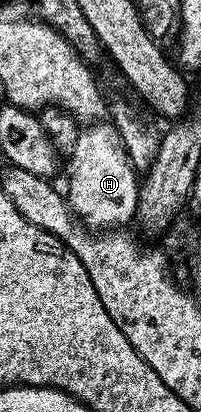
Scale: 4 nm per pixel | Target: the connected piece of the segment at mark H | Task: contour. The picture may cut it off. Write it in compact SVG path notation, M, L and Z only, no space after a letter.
M100 121L84 126L69 157L71 180L65 186L67 203L92 229L121 229L135 219L139 200L139 175L128 159L114 124Z

